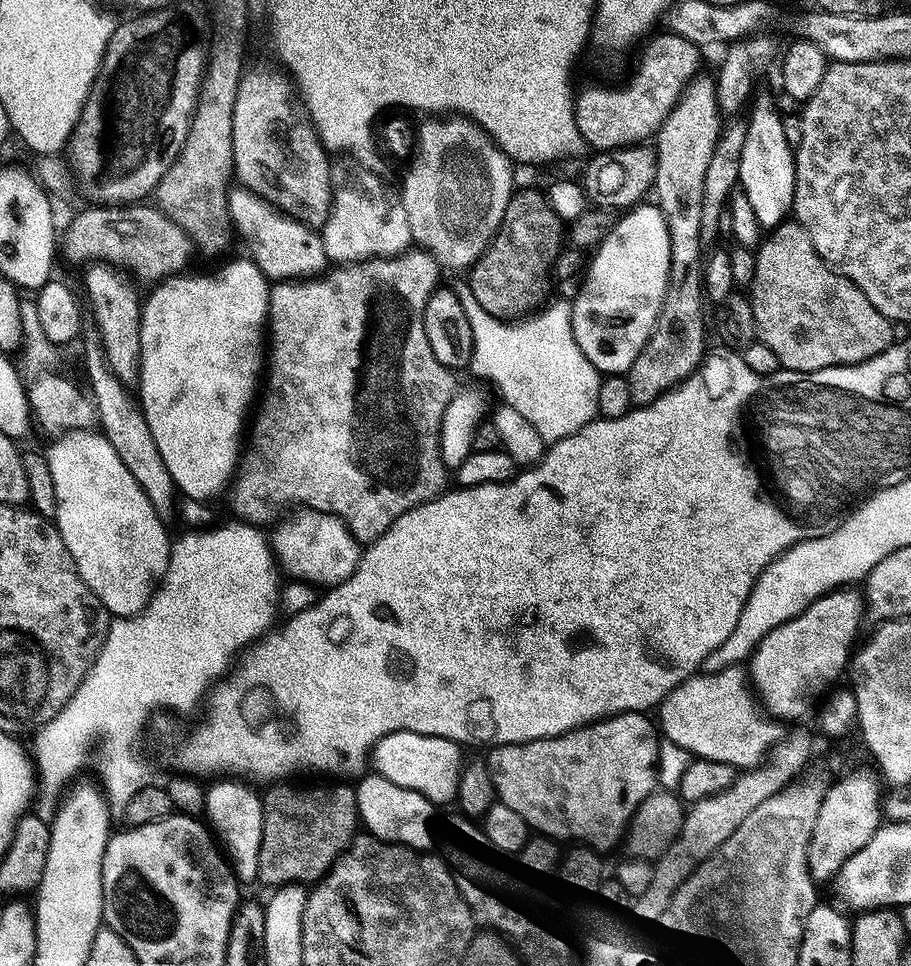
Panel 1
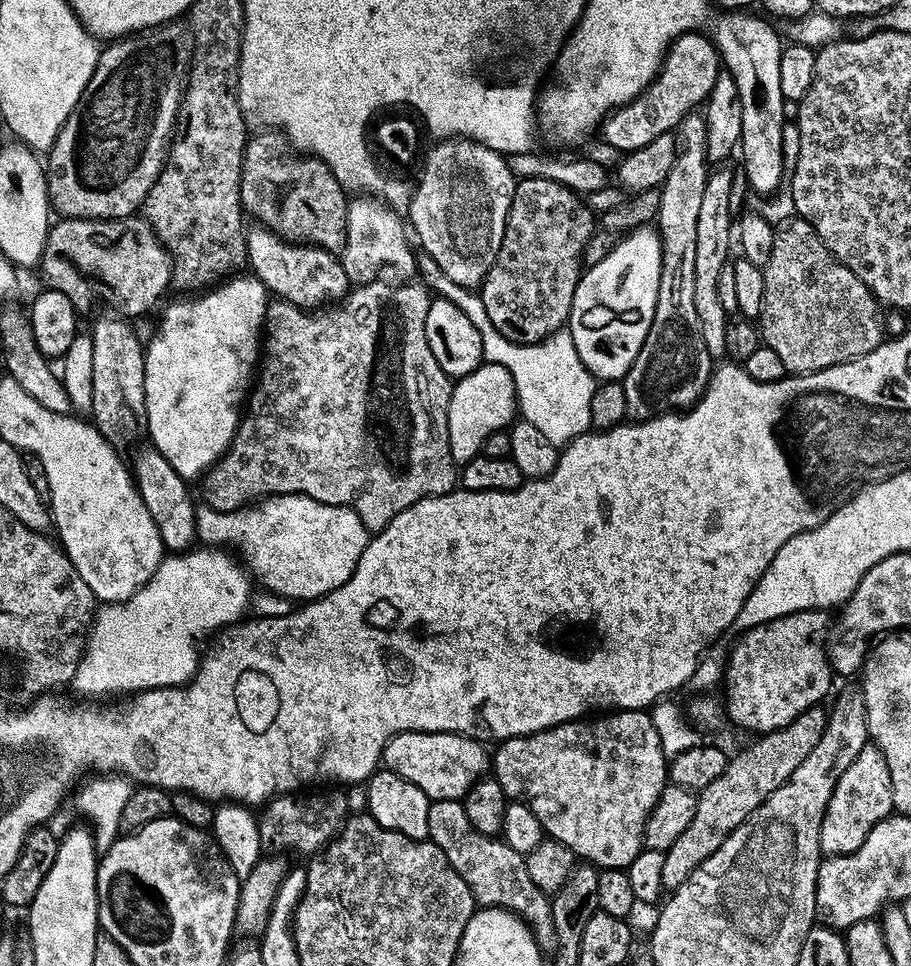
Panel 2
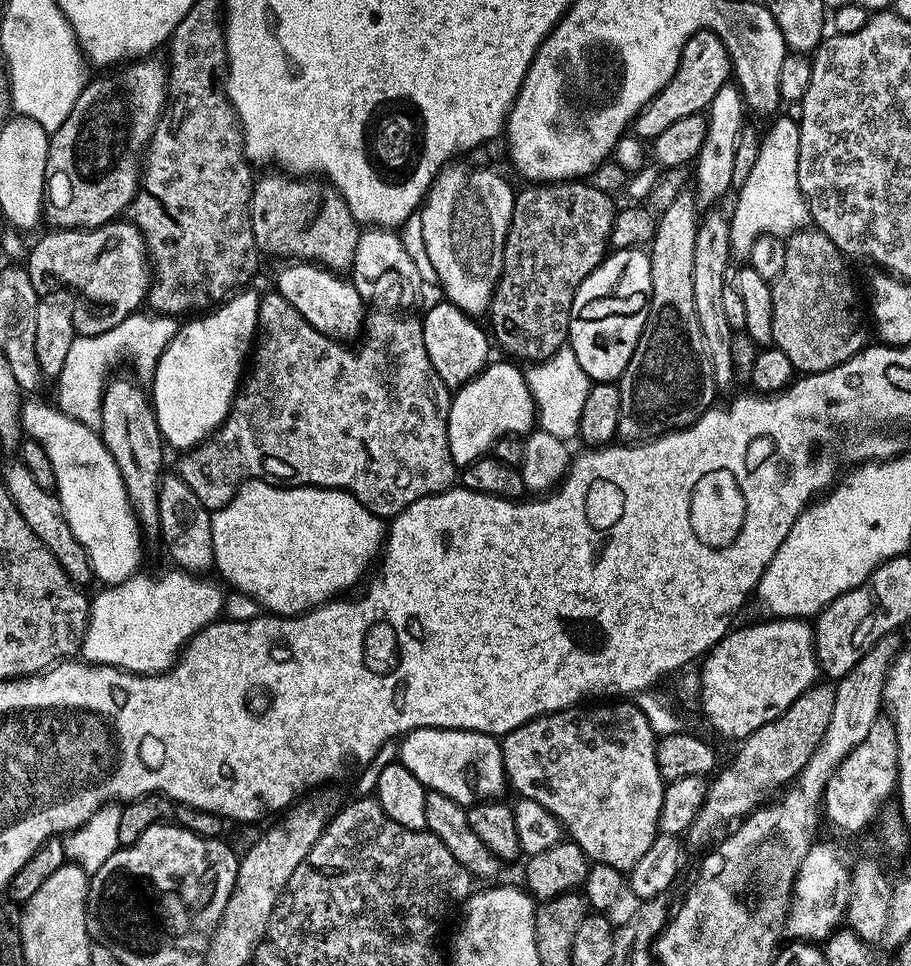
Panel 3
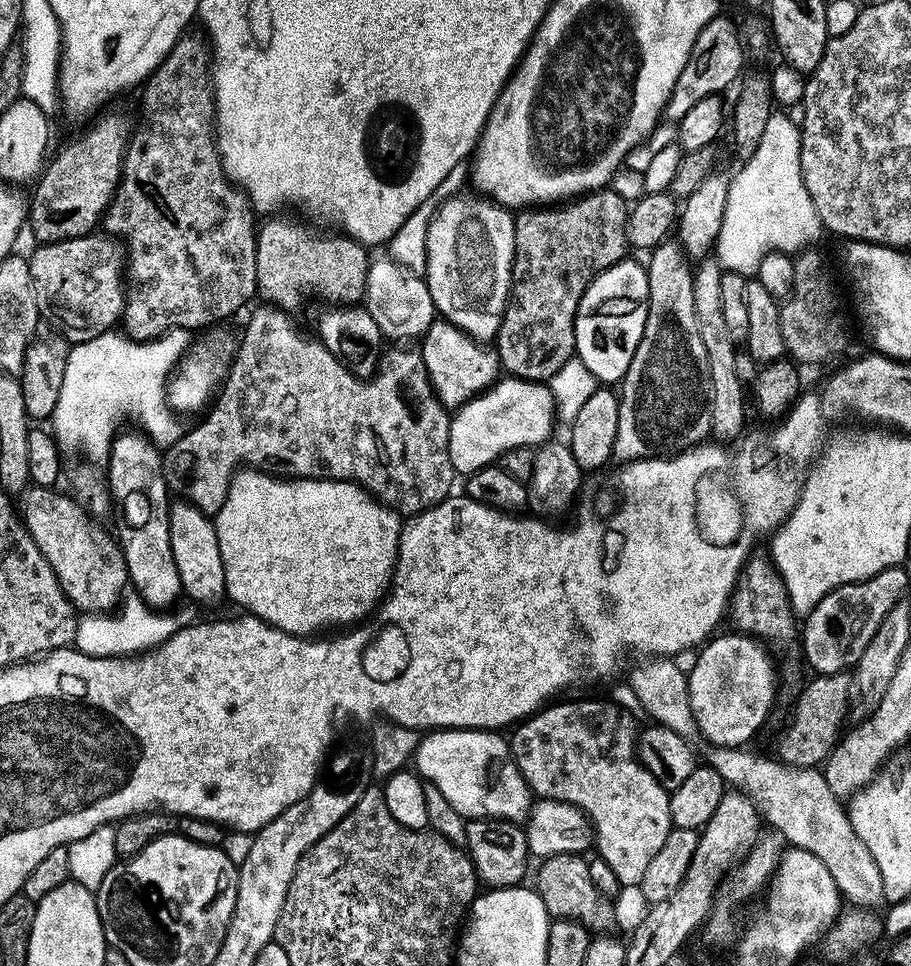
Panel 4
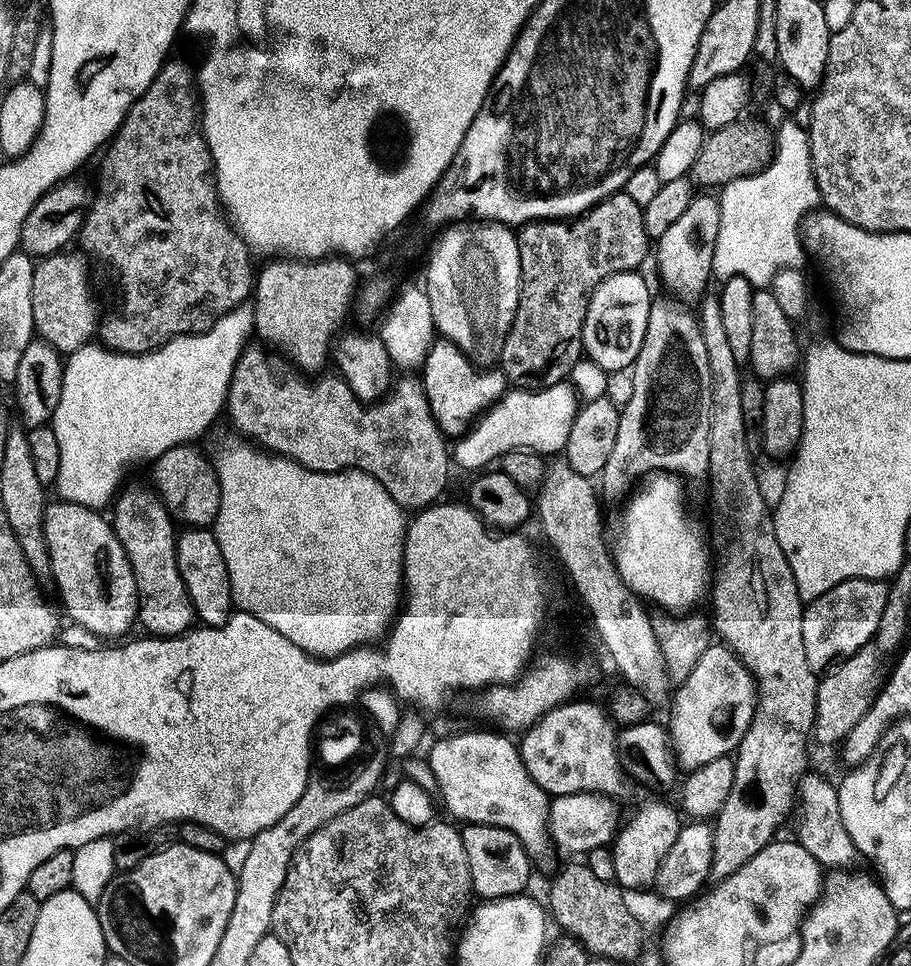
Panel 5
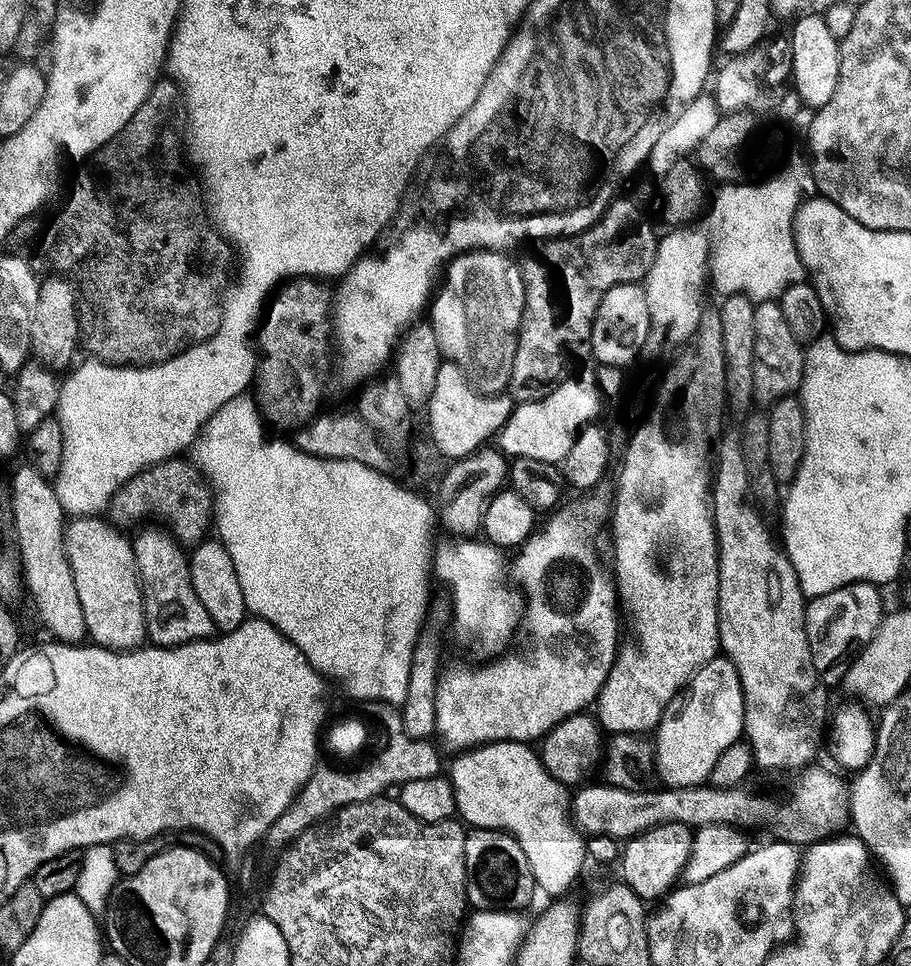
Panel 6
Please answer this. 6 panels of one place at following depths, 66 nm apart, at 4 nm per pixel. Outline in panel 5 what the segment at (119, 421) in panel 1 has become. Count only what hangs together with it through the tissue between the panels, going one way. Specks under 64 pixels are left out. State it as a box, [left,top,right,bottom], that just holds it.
[176,526,234,628]

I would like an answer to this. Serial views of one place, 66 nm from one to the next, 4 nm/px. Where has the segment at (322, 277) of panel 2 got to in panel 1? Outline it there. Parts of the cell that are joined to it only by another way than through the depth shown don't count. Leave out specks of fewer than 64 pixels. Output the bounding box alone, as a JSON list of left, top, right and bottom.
[228,186,329,281]

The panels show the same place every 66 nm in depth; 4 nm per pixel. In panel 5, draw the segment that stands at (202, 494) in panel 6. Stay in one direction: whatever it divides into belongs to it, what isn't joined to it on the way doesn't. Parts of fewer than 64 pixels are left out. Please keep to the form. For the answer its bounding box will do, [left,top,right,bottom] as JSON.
[151,443,220,526]

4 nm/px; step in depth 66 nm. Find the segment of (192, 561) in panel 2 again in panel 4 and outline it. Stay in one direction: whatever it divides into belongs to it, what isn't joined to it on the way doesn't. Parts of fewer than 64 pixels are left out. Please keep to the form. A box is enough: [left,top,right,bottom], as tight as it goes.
[73,592,194,657]

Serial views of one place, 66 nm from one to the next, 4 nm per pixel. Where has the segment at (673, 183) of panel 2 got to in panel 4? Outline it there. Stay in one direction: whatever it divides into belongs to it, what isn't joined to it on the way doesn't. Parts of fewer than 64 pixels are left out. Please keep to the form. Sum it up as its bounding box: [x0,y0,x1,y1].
[612,243,712,462]

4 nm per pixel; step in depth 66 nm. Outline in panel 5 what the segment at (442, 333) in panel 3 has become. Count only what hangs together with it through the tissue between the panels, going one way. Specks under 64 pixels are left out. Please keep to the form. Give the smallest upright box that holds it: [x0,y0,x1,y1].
[422,338,510,438]

